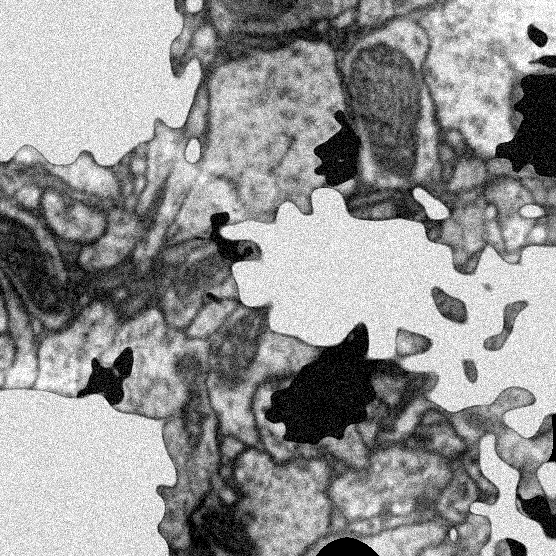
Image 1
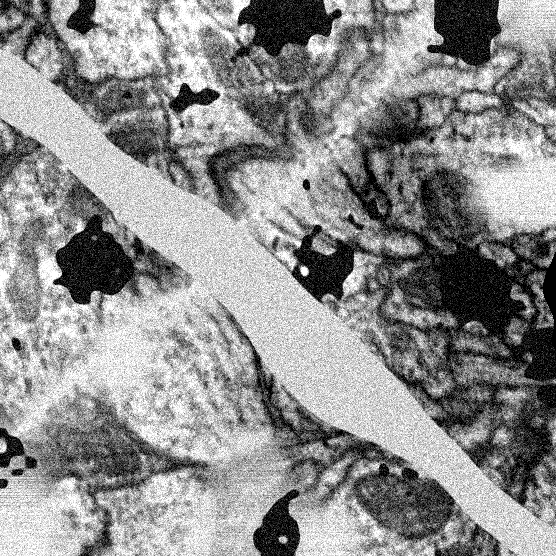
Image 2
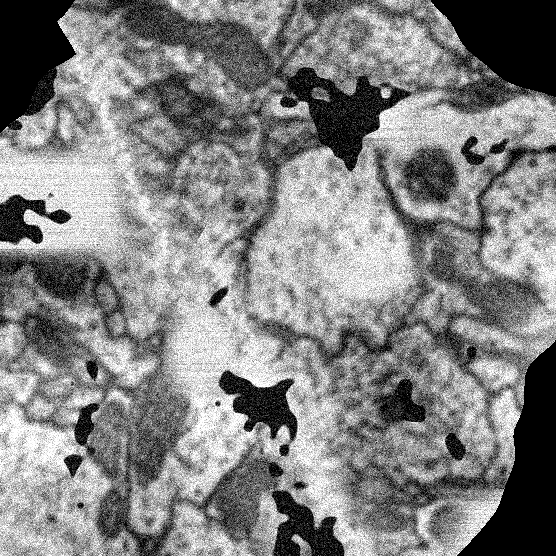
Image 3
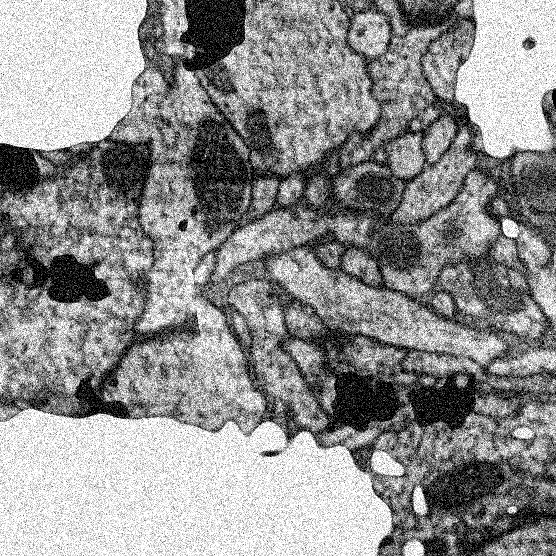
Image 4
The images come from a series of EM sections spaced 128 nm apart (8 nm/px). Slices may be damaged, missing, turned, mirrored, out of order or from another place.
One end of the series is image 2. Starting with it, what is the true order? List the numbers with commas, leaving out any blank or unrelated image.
2, 3, 4, 1

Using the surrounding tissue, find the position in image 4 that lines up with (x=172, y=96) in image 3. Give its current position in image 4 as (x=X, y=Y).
(x=391, y=445)

